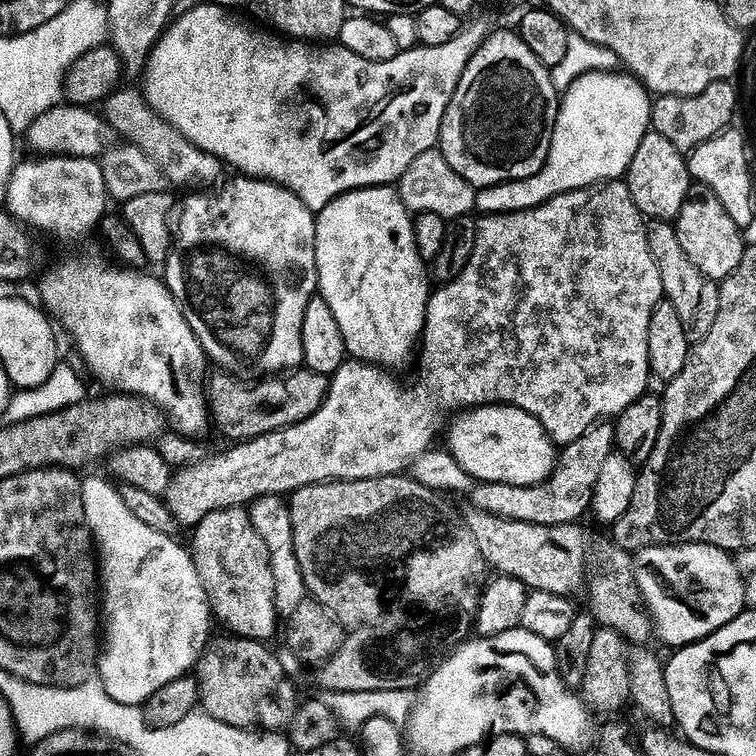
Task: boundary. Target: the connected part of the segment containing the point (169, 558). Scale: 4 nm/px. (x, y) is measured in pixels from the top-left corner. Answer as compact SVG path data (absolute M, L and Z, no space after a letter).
M92 476L82 484L86 522L102 565L103 644L99 653L98 678L114 702L142 706L158 690L162 690L166 682L174 682L174 678L182 678L195 669L197 660L210 643L208 631L214 625L214 617L191 551L171 540L166 533L151 528L146 521L139 520L132 513L131 506L120 497L121 489L111 479L108 480Z

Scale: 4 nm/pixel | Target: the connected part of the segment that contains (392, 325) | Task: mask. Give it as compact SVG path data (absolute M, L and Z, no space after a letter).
M392 186L346 192L316 216L318 295L338 318L349 357L385 370L400 370L396 368L406 367L411 360L413 363L426 326L430 272L418 254L418 242L414 242L413 219L399 191Z

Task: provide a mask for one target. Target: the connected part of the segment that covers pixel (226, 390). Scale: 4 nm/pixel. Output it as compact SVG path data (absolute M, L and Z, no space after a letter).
M305 367L289 371L283 378L260 378L264 380L256 385L247 384L247 379L231 374L216 375L206 384L210 416L215 427L217 424L221 434L229 436L232 442L253 440L262 434L278 432L281 428L289 428L310 418L322 406L322 402L326 402L330 383L329 377Z

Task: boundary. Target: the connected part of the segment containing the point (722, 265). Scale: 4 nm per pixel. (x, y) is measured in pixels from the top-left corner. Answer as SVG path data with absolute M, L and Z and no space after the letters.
M703 195L689 198L676 217L674 223L678 242L682 242L682 250L686 250L690 262L694 262L702 274L711 280L723 282L727 276L734 274L734 270L738 270L738 262L742 262L746 247L745 233L736 225L734 218L726 214L726 206L722 206L716 196Z

